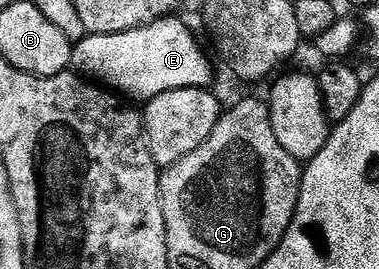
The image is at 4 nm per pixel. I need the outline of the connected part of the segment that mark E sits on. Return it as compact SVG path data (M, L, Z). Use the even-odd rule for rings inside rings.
M178 17L157 19L147 27L115 35L87 34L85 39L73 44L72 67L77 74L91 81L141 101L149 101L160 93L176 89L211 86L210 63L198 48L193 33Z

